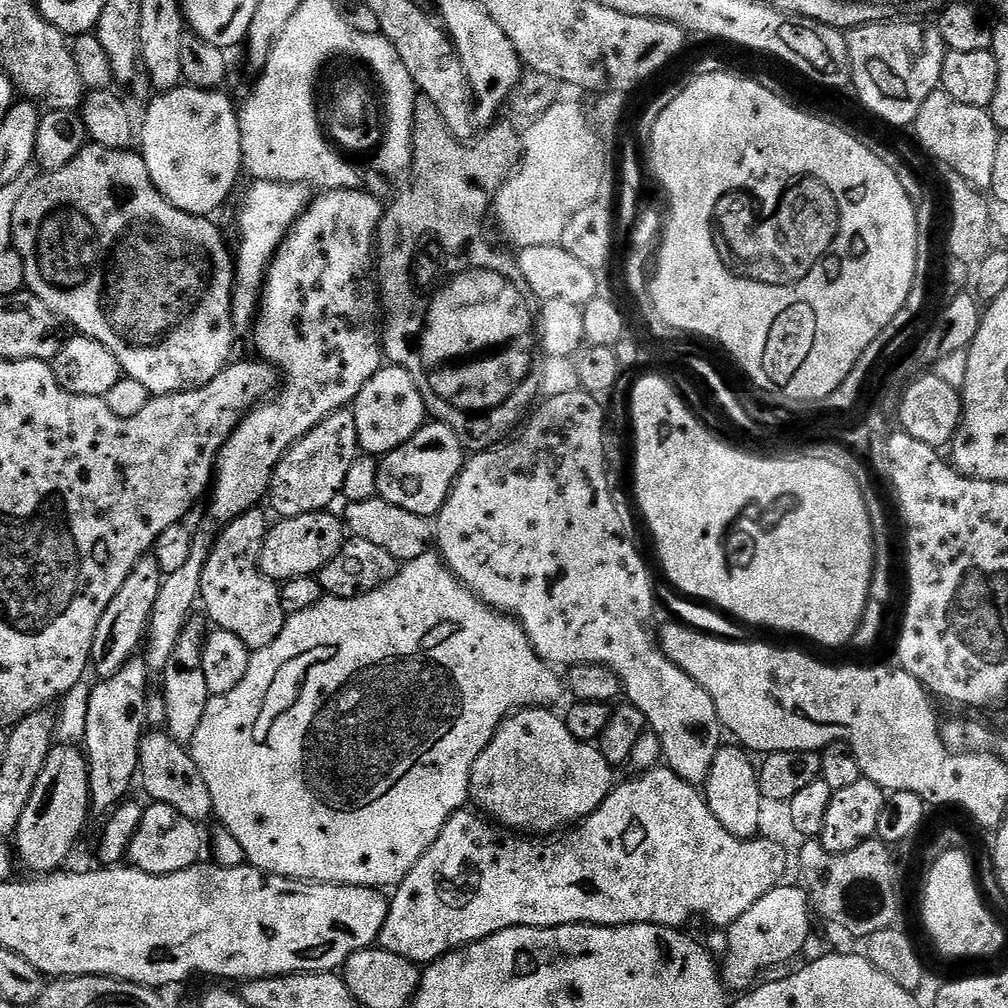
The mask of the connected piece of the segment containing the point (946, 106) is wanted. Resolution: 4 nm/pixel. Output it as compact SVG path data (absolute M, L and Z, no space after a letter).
M937 90L930 94L930 98L926 98L926 102L922 102L922 110L916 116L914 131L921 146L936 162L958 170L958 174L962 174L962 178L966 178L966 182L976 188L991 189L994 149L998 144L1000 132L985 109L954 102L950 94Z

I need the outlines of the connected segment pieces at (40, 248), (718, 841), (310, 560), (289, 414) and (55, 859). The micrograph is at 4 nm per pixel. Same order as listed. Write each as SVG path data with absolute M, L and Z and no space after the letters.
M85 146L80 149L79 154L74 157L70 162L66 162L61 168L53 168L43 173L44 177L41 180L36 180L20 197L16 200L16 205L11 205L10 215L12 218L12 225L10 227L10 244L11 247L20 256L20 261L24 267L24 288L27 291L32 291L38 299L41 300L39 303L43 305L45 309L51 315L59 318L61 321L64 320L81 336L88 336L91 340L98 341L102 346L106 346L106 350L110 352L112 357L116 359L118 366L120 367L121 373L127 379L138 382L144 387L150 394L163 394L165 392L185 392L188 388L200 388L204 385L205 380L214 378L214 374L218 374L224 368L224 365L229 363L230 357L228 356L232 352L232 334L234 335L234 327L232 323L232 302L234 293L234 256L224 245L224 236L215 228L211 223L213 222L209 217L206 216L195 216L194 214L186 214L182 210L178 210L173 204L168 203L168 199L165 198L157 188L152 185L150 178L146 174L146 166L144 160L139 154L132 150L125 150L123 148L102 148L99 146Z
M667 766L652 768L649 772L642 773L637 780L628 780L625 784L617 783L598 806L598 810L594 810L575 826L551 838L529 838L524 834L513 834L511 831L501 830L483 815L468 811L454 813L446 822L446 826L442 826L438 838L425 850L420 861L408 871L408 876L395 889L396 897L393 898L392 905L387 905L386 915L380 925L379 947L385 948L390 954L411 960L417 966L427 966L439 956L490 938L507 928L557 928L567 924L599 924L602 928L621 928L627 924L657 924L663 928L680 928L687 920L701 916L706 923L724 930L742 914L746 914L746 910L750 910L750 906L754 906L758 898L762 898L785 879L782 845L775 844L772 840L730 834L730 830L726 830L718 822L718 818L714 818L701 789L678 778L678 774L674 774Z
M331 511L311 512L295 516L289 520L281 519L267 529L263 540L258 544L258 571L269 580L283 582L295 576L311 576L319 571L341 548L346 539L346 530L341 519L331 516Z
M357 186L342 190L324 190L313 195L305 210L293 222L291 228L284 233L276 252L268 261L266 271L263 273L262 287L258 292L258 307L255 310L254 323L251 325L250 333L252 332L252 344L256 347L257 353L255 352L255 355L263 363L272 365L273 369L282 377L282 383L275 393L276 400L272 400L273 398L265 399L257 404L251 412L246 412L240 417L235 427L229 431L233 432L229 434L228 441L221 446L220 453L216 456L216 477L212 480L212 497L208 500L208 516L216 523L216 526L226 525L236 517L243 516L245 512L255 509L259 505L256 503L259 500L261 503L265 499L268 481L272 479L272 469L275 468L281 456L287 452L289 446L301 440L309 429L320 424L325 417L347 409L351 405L352 399L358 394L358 390L362 390L362 386L382 366L382 336L378 331L378 288L374 283L374 245L376 227L379 226L380 219L384 216L385 205L382 200L380 204L378 197L363 192L362 188Z
M62 749L56 751L49 751L38 771L32 779L31 785L25 794L22 802L16 828L12 835L12 842L14 848L24 867L34 871L34 874L50 874L57 871L63 864L61 864L70 854L74 842L86 822L86 816L90 813L91 802L89 794L89 784L86 780L80 780L78 783L78 772L85 771L85 757L78 753L75 749Z

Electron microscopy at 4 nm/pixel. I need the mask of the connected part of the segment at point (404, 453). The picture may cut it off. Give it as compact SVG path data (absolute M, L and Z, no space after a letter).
M425 422L406 443L389 452L376 466L376 496L421 518L435 517L466 459L465 449L445 424Z

